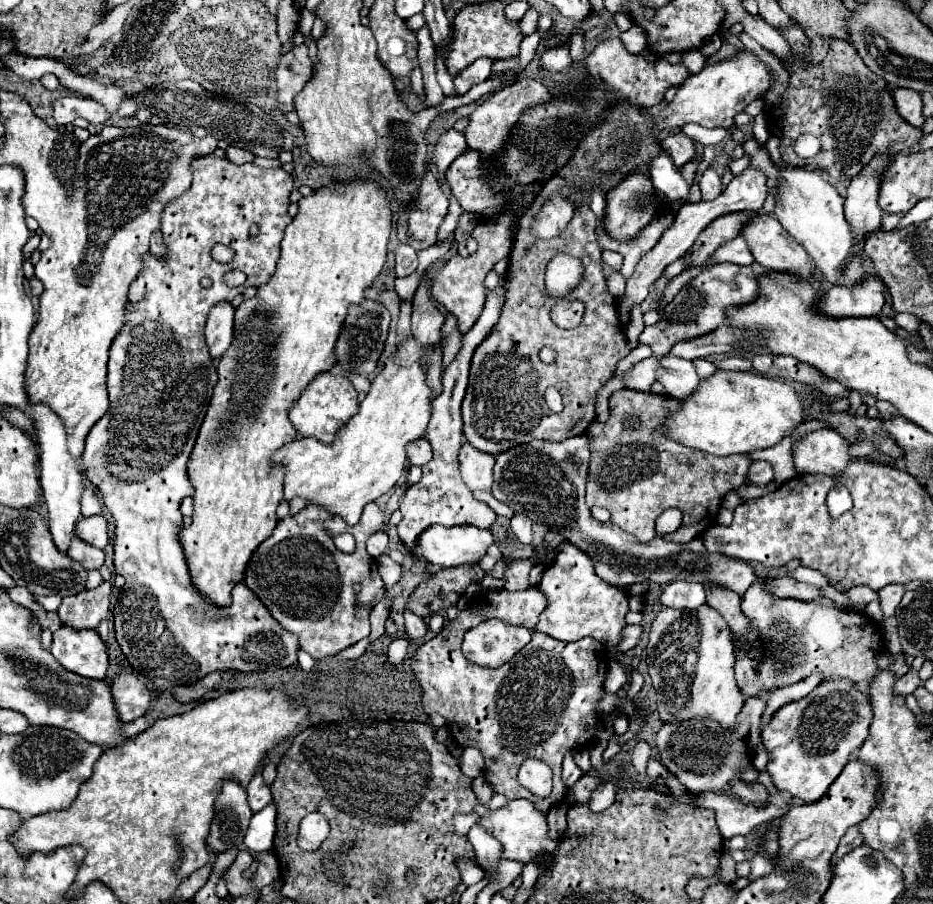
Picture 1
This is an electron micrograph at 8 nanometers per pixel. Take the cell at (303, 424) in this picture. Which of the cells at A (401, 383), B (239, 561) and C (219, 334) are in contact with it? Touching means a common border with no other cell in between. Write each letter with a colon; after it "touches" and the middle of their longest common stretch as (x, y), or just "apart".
A: touches (336, 431)
B: touches (298, 399)
C: apart

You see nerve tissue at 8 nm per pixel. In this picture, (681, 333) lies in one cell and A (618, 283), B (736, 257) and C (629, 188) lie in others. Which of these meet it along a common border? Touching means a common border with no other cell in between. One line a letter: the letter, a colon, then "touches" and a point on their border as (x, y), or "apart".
A: apart
B: touches (730, 262)
C: apart

